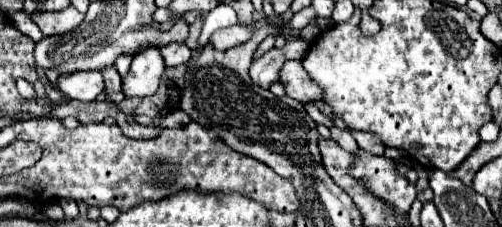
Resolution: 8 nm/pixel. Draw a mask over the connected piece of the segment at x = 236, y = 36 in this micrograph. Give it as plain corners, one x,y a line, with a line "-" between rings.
233,25
233,27
225,27
225,29
215,31
209,43
211,43
217,51
227,51
227,49
231,49
231,47
235,47
235,45
245,43
247,39
251,39
251,35
253,35
253,25
251,25
251,27

